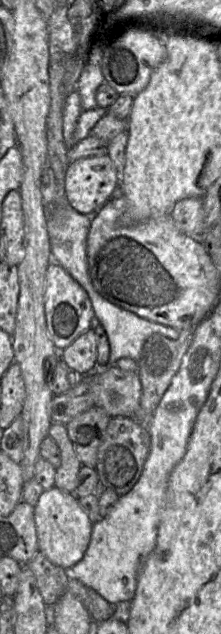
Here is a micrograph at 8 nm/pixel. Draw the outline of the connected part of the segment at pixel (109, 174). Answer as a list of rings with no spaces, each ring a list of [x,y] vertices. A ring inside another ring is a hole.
[[[109,155],[82,158],[69,164],[65,192],[72,208],[83,215],[100,210],[120,186],[120,173]]]

